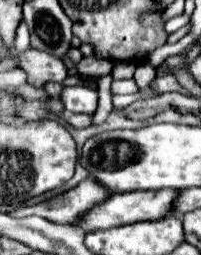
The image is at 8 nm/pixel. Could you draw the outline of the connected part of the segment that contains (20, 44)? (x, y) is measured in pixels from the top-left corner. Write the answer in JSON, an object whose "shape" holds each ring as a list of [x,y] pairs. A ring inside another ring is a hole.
{"shape":[[[22,22],[20,26],[18,26],[18,32],[16,32],[16,52],[24,52],[24,50],[28,50],[30,48],[30,38],[28,38],[28,28],[26,28],[26,24]]]}

